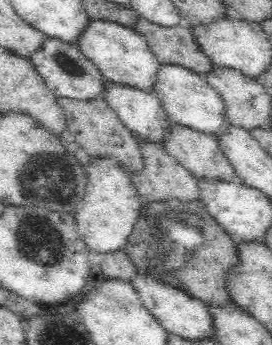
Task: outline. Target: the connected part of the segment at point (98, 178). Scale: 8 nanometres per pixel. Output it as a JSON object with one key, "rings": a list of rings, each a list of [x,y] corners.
{"rings":[[[95,156],[83,164],[86,173],[86,188],[80,204],[74,207],[77,233],[91,251],[96,253],[123,250],[137,221],[143,203],[132,186],[128,172],[111,157]]]}

